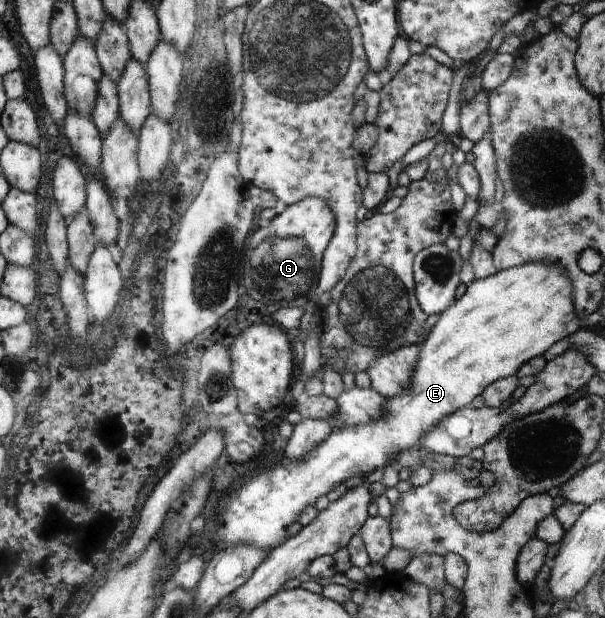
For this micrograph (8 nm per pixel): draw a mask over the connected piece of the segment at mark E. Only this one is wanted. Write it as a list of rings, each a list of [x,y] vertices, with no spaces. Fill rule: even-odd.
[[[532,262],[496,272],[493,276],[488,276],[484,279],[474,279],[467,287],[463,296],[452,303],[451,306],[448,306],[443,314],[440,314],[439,320],[437,320],[436,324],[432,327],[428,336],[421,341],[419,345],[419,362],[417,362],[415,372],[413,372],[413,378],[411,378],[411,388],[409,388],[403,396],[399,396],[399,398],[385,399],[385,414],[383,414],[383,418],[373,420],[373,422],[369,422],[369,424],[359,424],[359,426],[347,425],[347,428],[343,428],[343,430],[333,430],[332,433],[327,436],[325,442],[317,444],[317,446],[311,450],[311,454],[307,454],[307,458],[295,460],[295,462],[293,462],[293,460],[283,460],[283,462],[277,464],[275,468],[271,468],[271,470],[267,470],[267,472],[255,476],[255,478],[249,480],[247,484],[243,484],[243,486],[227,500],[225,512],[223,512],[221,518],[219,518],[219,524],[217,524],[217,530],[215,530],[215,540],[217,540],[217,544],[221,544],[222,548],[226,547],[226,544],[228,546],[235,546],[235,544],[251,544],[251,546],[261,546],[261,548],[265,548],[265,550],[267,550],[267,548],[275,548],[275,544],[277,544],[279,540],[287,538],[287,528],[299,518],[299,514],[301,514],[307,506],[315,504],[319,496],[329,494],[337,484],[346,482],[349,478],[366,478],[367,475],[375,472],[377,468],[387,467],[387,464],[389,464],[401,450],[407,450],[407,448],[421,448],[421,436],[423,436],[427,430],[431,430],[437,422],[443,421],[443,418],[446,418],[449,414],[454,414],[457,410],[469,407],[469,404],[473,402],[473,398],[477,398],[481,392],[485,392],[495,381],[510,377],[511,375],[516,375],[523,363],[529,362],[529,360],[535,358],[535,356],[543,356],[543,352],[545,352],[547,348],[551,348],[557,340],[567,338],[569,334],[577,332],[577,330],[579,330],[579,322],[577,322],[577,316],[575,316],[576,312],[577,308],[574,306],[574,284],[566,274],[566,271],[558,265]]]

